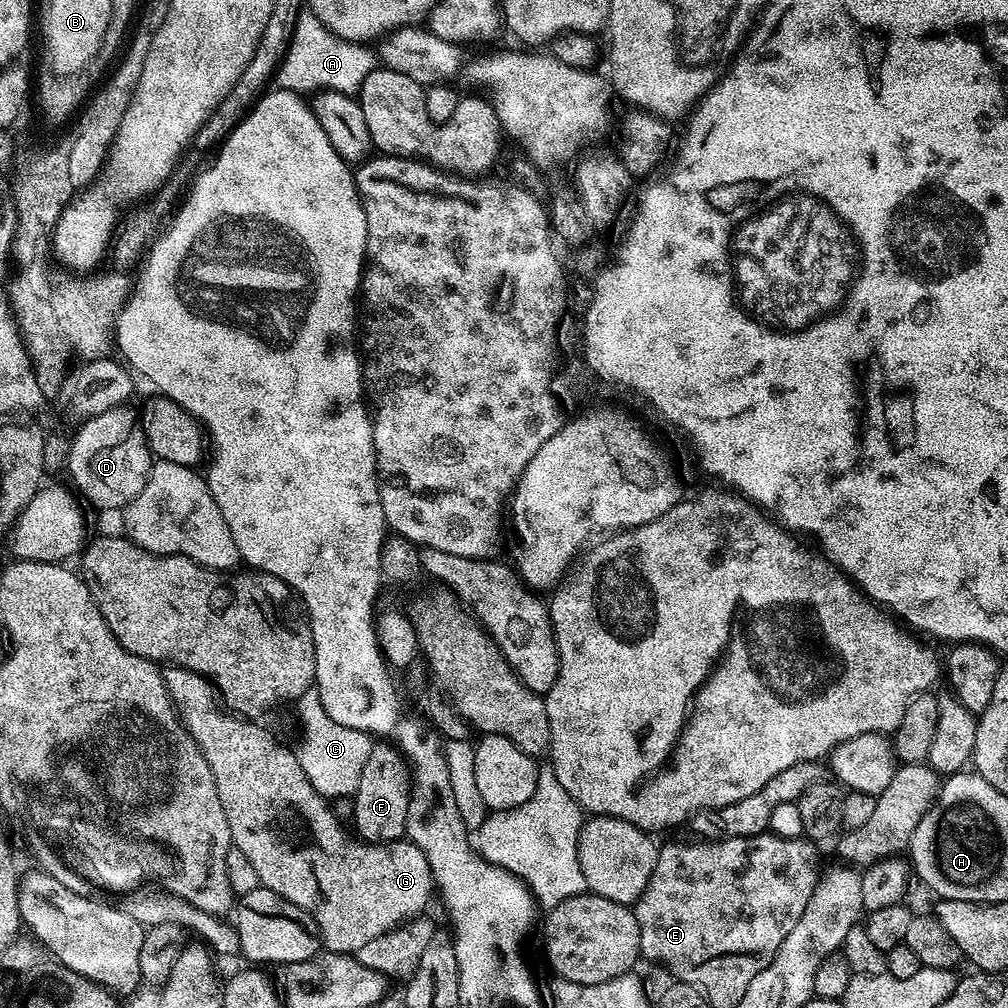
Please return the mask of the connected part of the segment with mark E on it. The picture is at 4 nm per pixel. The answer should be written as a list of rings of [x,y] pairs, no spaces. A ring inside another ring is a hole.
[[[762,832],[759,836],[725,837],[718,842],[708,844],[668,844],[659,849],[657,864],[654,866],[652,877],[646,886],[644,893],[634,903],[636,921],[638,922],[638,934],[640,935],[640,954],[646,961],[653,960],[675,975],[679,983],[687,984],[687,977],[692,975],[690,968],[702,968],[706,962],[714,962],[716,956],[733,956],[739,961],[748,961],[753,966],[765,968],[774,958],[776,951],[782,946],[786,934],[794,930],[798,918],[802,918],[802,910],[806,910],[806,902],[810,902],[812,892],[816,888],[816,882],[822,875],[820,868],[820,852],[815,843],[807,838],[780,838],[771,832]]]

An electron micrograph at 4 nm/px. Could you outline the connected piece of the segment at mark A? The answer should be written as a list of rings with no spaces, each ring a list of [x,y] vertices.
[[[311,10],[301,11],[291,32],[291,39],[276,69],[276,80],[285,92],[315,94],[341,92],[347,96],[359,93],[366,76],[378,67],[378,56],[371,47],[338,38]]]

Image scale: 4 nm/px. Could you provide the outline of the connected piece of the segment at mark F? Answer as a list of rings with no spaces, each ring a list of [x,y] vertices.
[[[378,742],[367,751],[354,803],[355,833],[369,843],[387,843],[405,835],[406,810],[411,792],[411,773],[405,757],[389,743]]]

